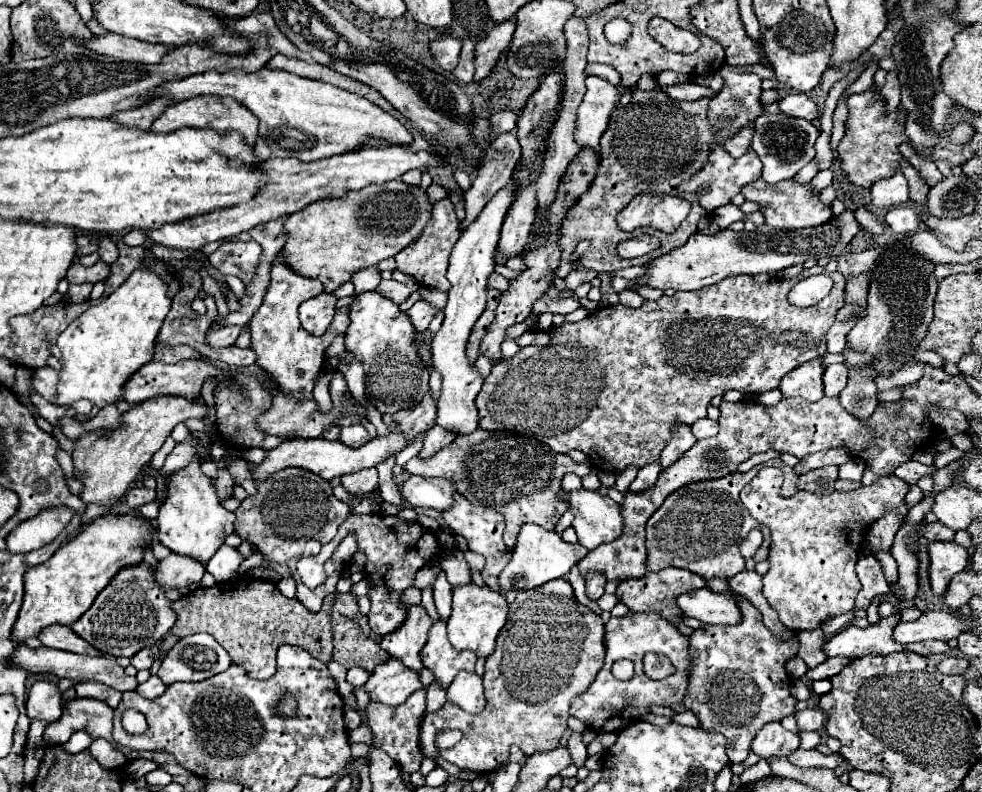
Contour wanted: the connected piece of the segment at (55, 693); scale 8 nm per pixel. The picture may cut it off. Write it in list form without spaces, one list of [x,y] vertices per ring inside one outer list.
[[[39,680],[33,684],[27,696],[27,716],[29,718],[43,718],[47,724],[61,718],[61,690],[57,682]]]

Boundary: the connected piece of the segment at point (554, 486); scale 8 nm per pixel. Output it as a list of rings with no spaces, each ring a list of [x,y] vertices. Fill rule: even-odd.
[[[477,428],[471,436],[455,438],[447,448],[437,452],[431,460],[411,458],[403,470],[417,476],[439,476],[457,484],[457,492],[471,504],[483,504],[501,512],[505,519],[503,541],[507,548],[517,542],[519,528],[527,522],[553,530],[569,504],[561,496],[561,480],[567,472],[587,476],[595,468],[589,462],[577,464],[569,454],[551,452],[543,442],[515,432],[487,432]]]

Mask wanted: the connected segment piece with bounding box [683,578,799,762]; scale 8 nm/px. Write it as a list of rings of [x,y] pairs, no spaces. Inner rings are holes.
[[[709,578],[707,580],[707,588],[711,588],[713,592],[723,592],[723,594],[731,594],[741,610],[741,622],[735,626],[711,626],[711,624],[703,624],[701,628],[693,630],[693,634],[689,636],[689,654],[691,654],[691,666],[687,670],[687,694],[683,698],[683,706],[685,710],[693,712],[699,720],[699,728],[703,730],[715,730],[721,732],[727,738],[727,756],[729,762],[743,762],[749,754],[749,746],[751,740],[755,738],[755,734],[759,732],[759,728],[767,722],[773,720],[781,720],[789,714],[795,712],[795,704],[797,700],[791,696],[789,692],[789,684],[791,678],[785,672],[785,662],[789,658],[793,658],[797,654],[799,648],[799,640],[797,634],[793,632],[789,638],[779,638],[775,636],[761,620],[761,612],[741,594],[735,594],[729,586],[729,578]]]

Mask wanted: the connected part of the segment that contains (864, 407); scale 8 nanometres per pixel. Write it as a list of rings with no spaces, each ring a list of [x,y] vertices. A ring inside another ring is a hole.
[[[845,348],[845,366],[849,368],[849,382],[839,394],[839,402],[847,412],[859,420],[867,420],[879,400],[877,400],[877,388],[875,388],[875,370],[869,366],[871,358],[867,354],[853,352],[851,348]]]

